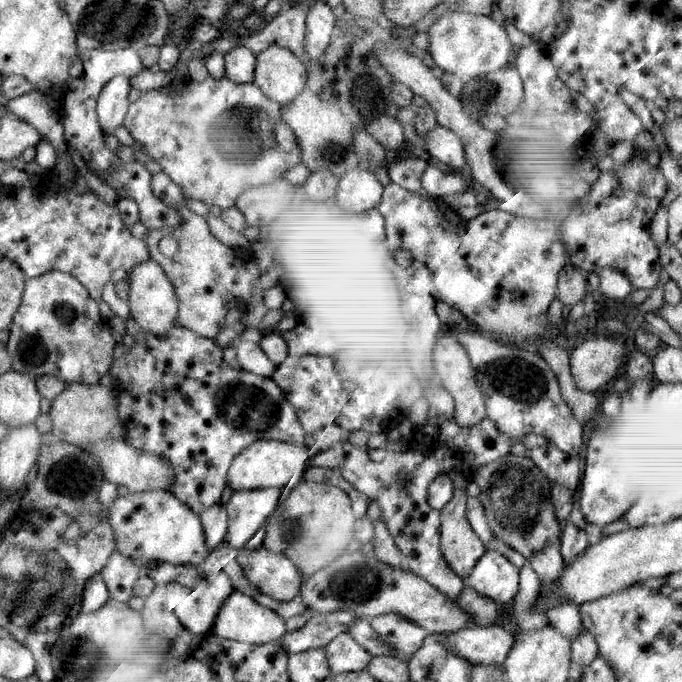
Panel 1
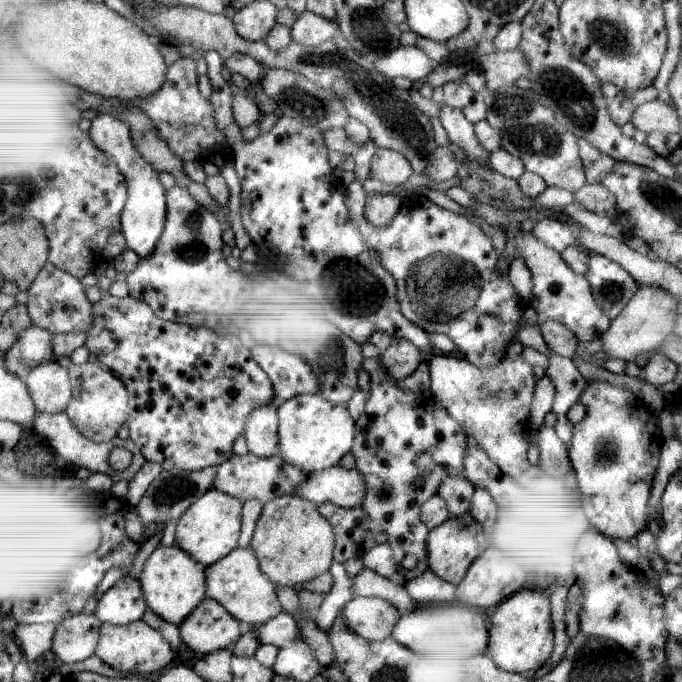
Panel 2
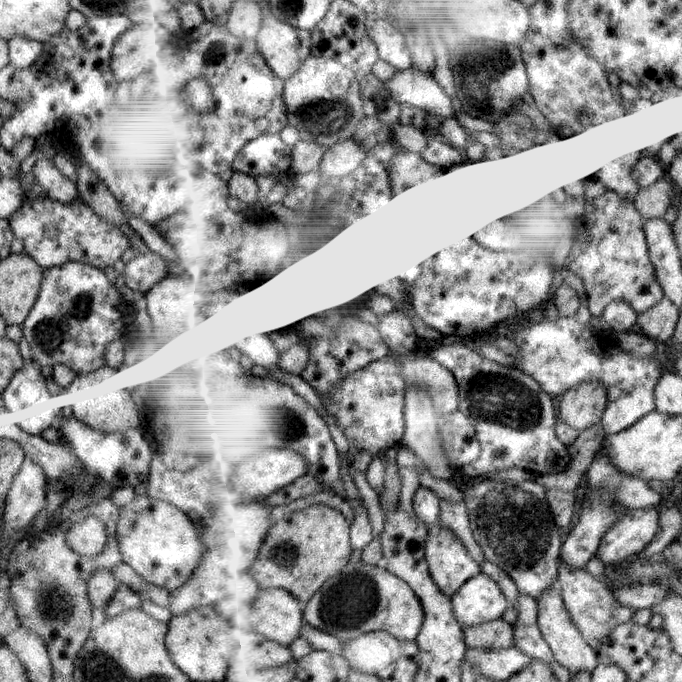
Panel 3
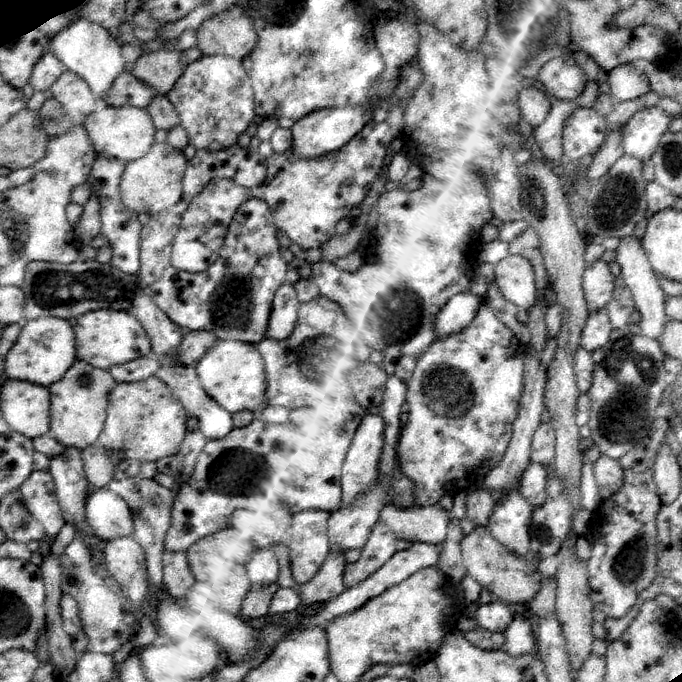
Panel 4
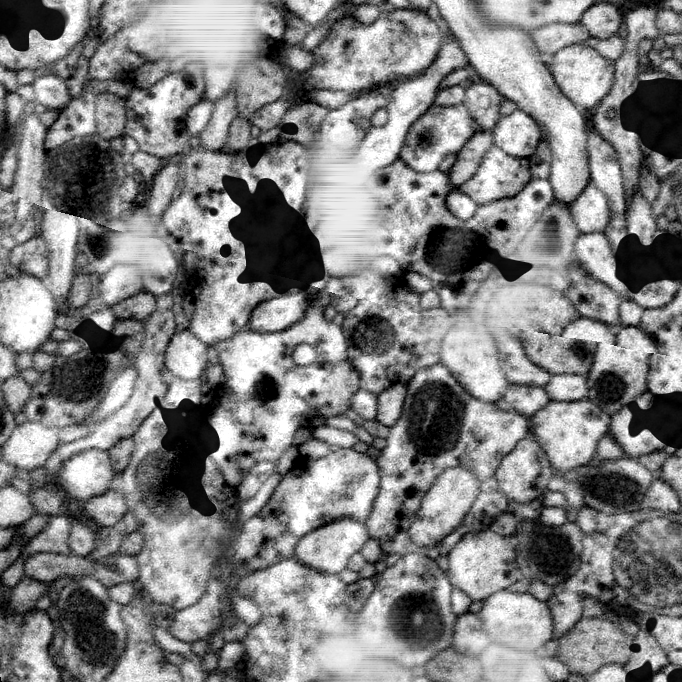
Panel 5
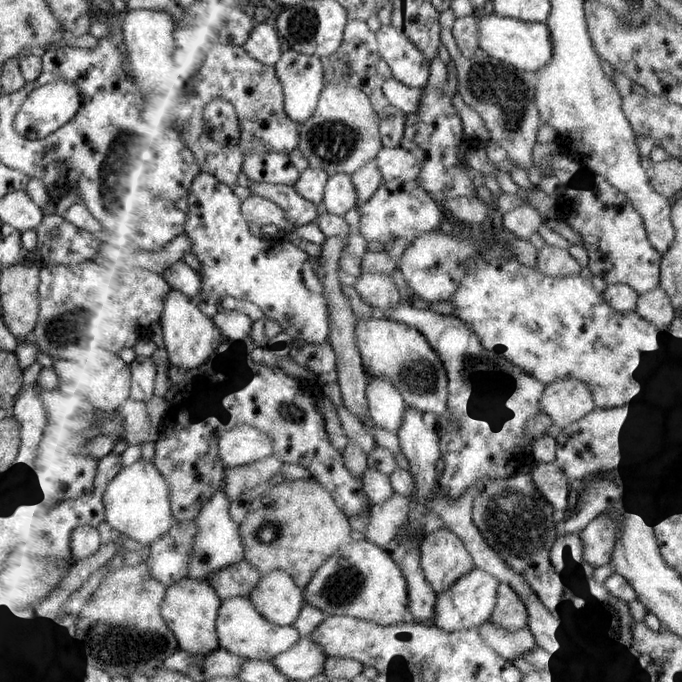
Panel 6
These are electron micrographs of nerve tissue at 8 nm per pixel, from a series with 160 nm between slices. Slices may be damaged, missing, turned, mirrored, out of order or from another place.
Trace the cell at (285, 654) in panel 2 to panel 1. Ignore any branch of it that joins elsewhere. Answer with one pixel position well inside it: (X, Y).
(308, 669)

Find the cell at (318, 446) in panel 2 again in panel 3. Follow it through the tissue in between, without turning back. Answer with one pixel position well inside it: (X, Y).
(264, 473)

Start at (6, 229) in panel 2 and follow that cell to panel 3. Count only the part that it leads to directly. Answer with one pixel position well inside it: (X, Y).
(17, 283)

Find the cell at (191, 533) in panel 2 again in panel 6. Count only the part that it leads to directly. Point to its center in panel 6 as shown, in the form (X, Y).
(138, 502)

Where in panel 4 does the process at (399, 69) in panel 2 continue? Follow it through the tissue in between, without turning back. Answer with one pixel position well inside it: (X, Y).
(636, 272)

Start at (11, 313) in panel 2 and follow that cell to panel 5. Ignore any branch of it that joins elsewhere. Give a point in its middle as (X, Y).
(449, 665)

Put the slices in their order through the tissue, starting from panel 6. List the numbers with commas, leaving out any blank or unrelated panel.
6, 3, 1, 5, 4, 2

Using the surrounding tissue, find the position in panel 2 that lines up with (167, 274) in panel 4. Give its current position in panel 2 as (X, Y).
(185, 441)

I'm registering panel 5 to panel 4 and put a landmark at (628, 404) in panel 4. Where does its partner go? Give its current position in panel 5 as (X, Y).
(75, 184)

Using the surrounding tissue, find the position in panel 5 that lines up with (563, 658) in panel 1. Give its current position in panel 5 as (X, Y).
(584, 44)

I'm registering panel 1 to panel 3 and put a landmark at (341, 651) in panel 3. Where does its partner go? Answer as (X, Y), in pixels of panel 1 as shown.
(346, 628)

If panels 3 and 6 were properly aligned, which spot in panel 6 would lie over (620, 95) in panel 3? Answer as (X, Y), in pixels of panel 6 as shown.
(631, 111)

